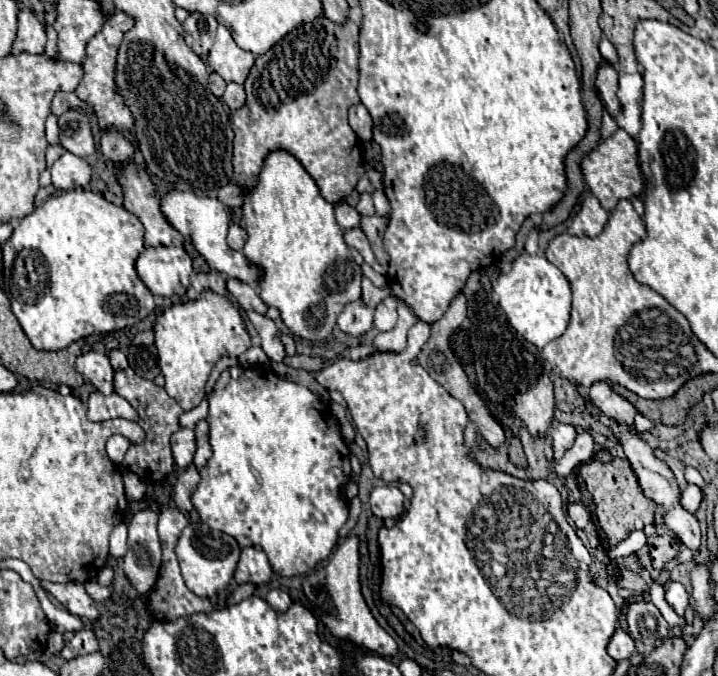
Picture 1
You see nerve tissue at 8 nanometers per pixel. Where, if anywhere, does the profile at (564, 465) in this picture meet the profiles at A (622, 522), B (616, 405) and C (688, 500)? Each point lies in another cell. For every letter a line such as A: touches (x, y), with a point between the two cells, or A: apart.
A: touches (584, 462)
B: apart
C: apart

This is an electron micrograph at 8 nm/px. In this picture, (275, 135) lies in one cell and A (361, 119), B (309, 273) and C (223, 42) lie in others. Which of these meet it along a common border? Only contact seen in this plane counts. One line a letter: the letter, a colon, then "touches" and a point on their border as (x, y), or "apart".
A: touches (349, 123)
B: touches (303, 168)
C: touches (250, 70)

